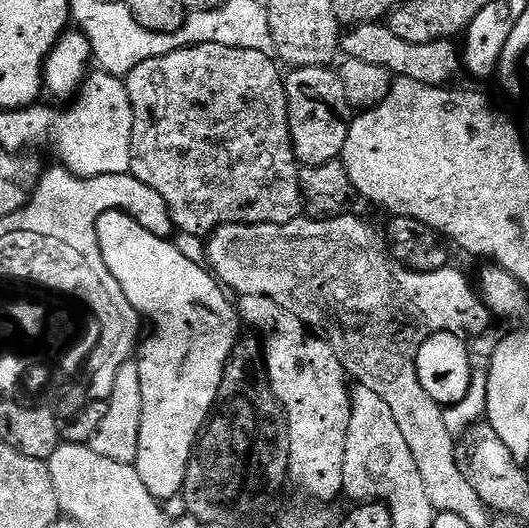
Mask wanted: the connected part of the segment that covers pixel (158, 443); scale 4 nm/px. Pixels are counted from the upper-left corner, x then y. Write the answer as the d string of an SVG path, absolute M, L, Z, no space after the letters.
M120 210L105 212L97 220L95 231L105 268L109 268L113 280L121 284L121 292L125 292L132 311L138 317L140 314L148 318L152 326L151 335L142 339L137 350L141 372L141 440L133 465L141 476L141 484L149 488L156 500L180 497L195 443L211 417L227 357L237 341L237 314L232 303L231 306L227 303L228 295L210 269L202 265L199 267L174 246L174 241L158 238L153 232L141 228L141 224L137 224L128 214L122 214Z

